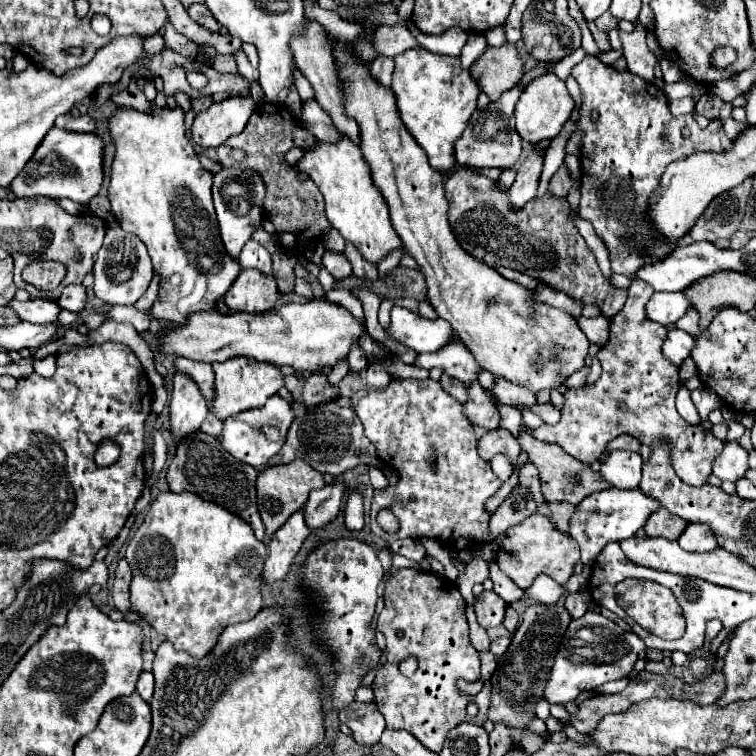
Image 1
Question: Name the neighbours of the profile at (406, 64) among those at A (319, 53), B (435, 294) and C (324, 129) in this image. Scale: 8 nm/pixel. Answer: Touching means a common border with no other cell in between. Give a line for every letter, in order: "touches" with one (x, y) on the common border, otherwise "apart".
A: apart
B: touches (413, 136)
C: apart

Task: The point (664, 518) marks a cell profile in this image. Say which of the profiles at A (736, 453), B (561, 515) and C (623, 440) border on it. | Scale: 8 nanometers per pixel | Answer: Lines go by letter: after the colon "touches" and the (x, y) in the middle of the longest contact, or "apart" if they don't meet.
A: apart
B: apart
C: apart

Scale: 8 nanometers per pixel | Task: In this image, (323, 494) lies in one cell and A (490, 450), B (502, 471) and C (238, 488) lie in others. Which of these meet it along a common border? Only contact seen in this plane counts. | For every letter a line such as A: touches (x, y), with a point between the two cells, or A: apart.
A: apart
B: apart
C: apart

